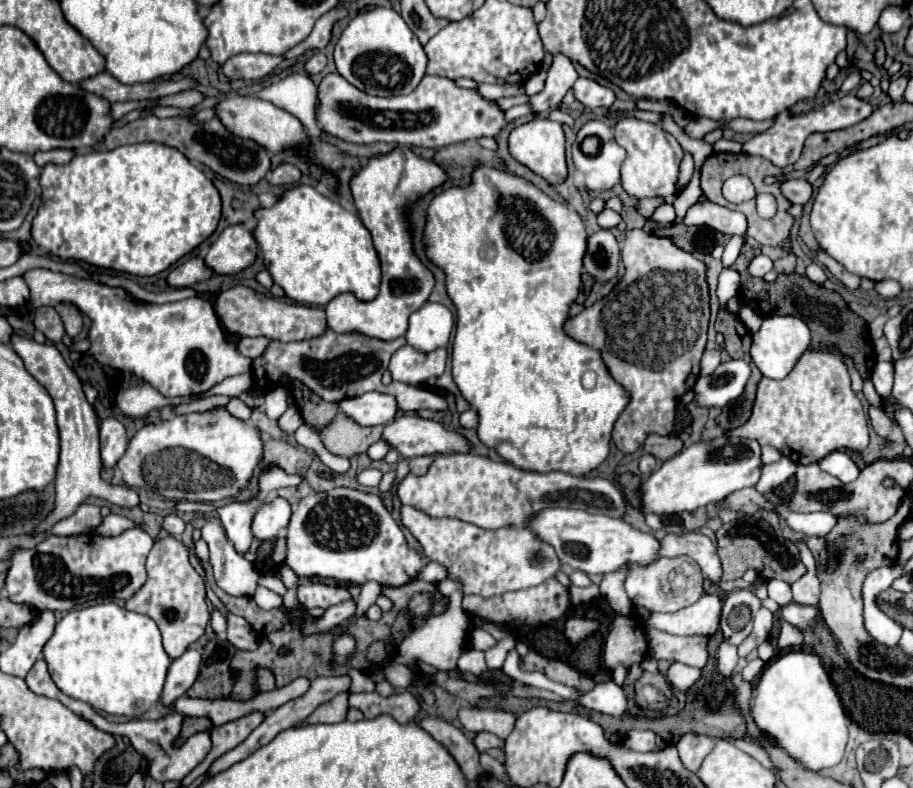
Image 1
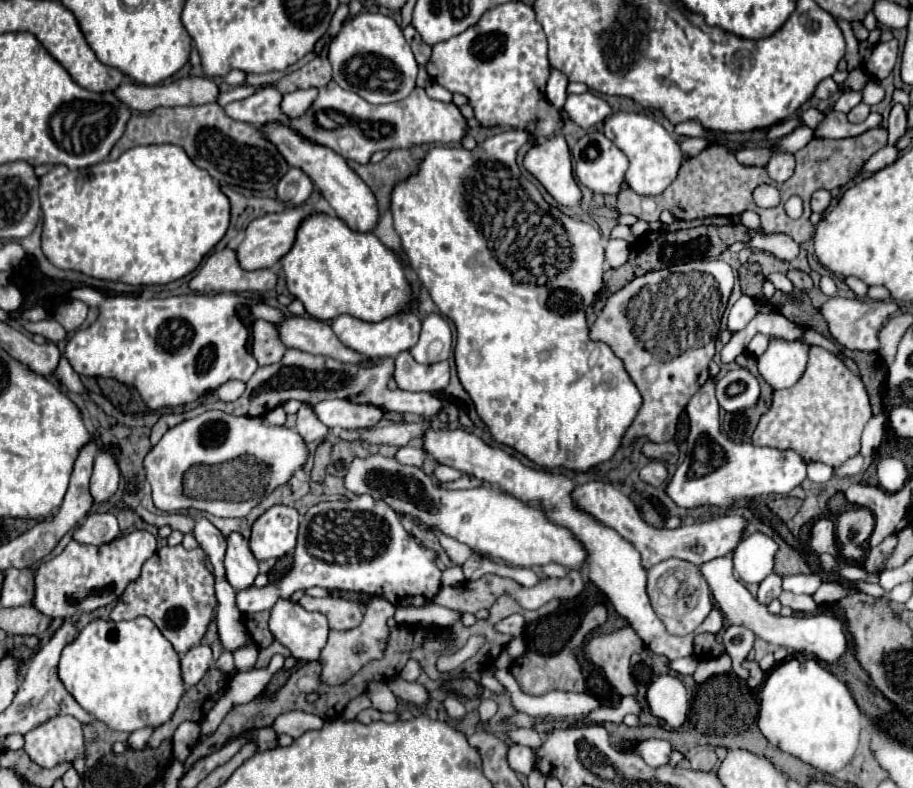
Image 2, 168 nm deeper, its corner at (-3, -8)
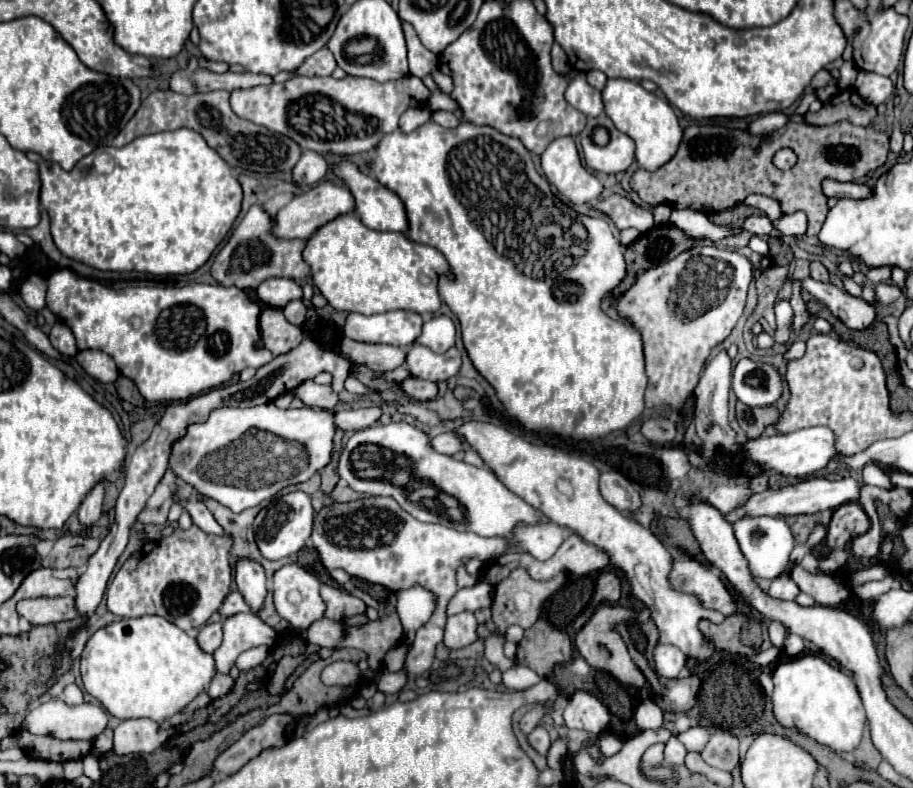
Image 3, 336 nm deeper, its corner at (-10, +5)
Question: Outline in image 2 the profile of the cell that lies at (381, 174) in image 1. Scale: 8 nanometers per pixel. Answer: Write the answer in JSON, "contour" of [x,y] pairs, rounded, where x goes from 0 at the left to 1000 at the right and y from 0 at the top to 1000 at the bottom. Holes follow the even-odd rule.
{"contour":[[[452,395],[430,400],[426,405],[419,405],[417,410],[400,410],[395,405],[384,402],[384,400],[373,400],[363,410],[363,415],[365,415],[365,423],[371,428],[371,433],[378,440],[411,456],[411,453],[433,453],[441,445],[448,445],[455,438],[455,433],[459,430],[461,405]]]}

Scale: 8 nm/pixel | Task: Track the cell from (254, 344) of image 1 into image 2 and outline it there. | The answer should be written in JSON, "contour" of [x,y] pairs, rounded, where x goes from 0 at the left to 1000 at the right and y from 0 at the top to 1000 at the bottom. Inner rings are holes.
{"contour":[[[281,405],[277,410],[277,453],[284,463],[297,463],[308,458],[314,440],[306,433],[306,420],[299,410]]]}

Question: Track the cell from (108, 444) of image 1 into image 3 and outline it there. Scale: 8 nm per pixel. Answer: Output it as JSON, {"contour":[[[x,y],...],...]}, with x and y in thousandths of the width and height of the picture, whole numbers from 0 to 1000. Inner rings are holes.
{"contour":[[[107,612],[96,627],[94,627],[94,632],[90,635],[90,640],[88,640],[88,645],[85,645],[85,657],[88,657],[88,662],[96,670],[96,668],[101,668],[107,657],[110,657],[110,652],[112,652],[112,637],[114,637],[114,612]]]}

